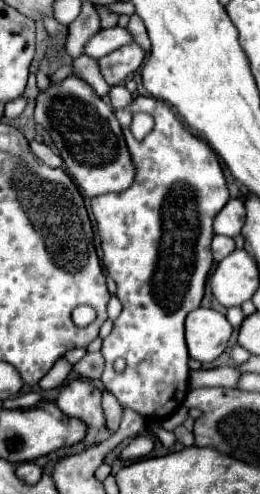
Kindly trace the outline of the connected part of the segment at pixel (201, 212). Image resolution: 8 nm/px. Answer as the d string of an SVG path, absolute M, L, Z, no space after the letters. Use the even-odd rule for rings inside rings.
M137 97L127 107L115 109L115 115L127 139L137 175L129 189L121 193L97 195L91 199L91 209L101 237L105 271L117 283L117 297L123 305L121 315L113 323L111 335L103 339L101 353L105 357L105 371L101 375L101 381L123 407L137 411L145 419L165 419L167 415L175 413L177 407L181 407L189 391L189 355L183 337L183 321L187 313L197 309L203 299L205 281L213 265L213 219L229 201L229 189L215 151L211 151L205 141L191 135L173 115L167 103L155 97ZM135 113L149 113L155 119L155 127L141 141L137 141L131 133L131 121ZM117 357L123 357L127 361L123 373L117 373L113 369Z

